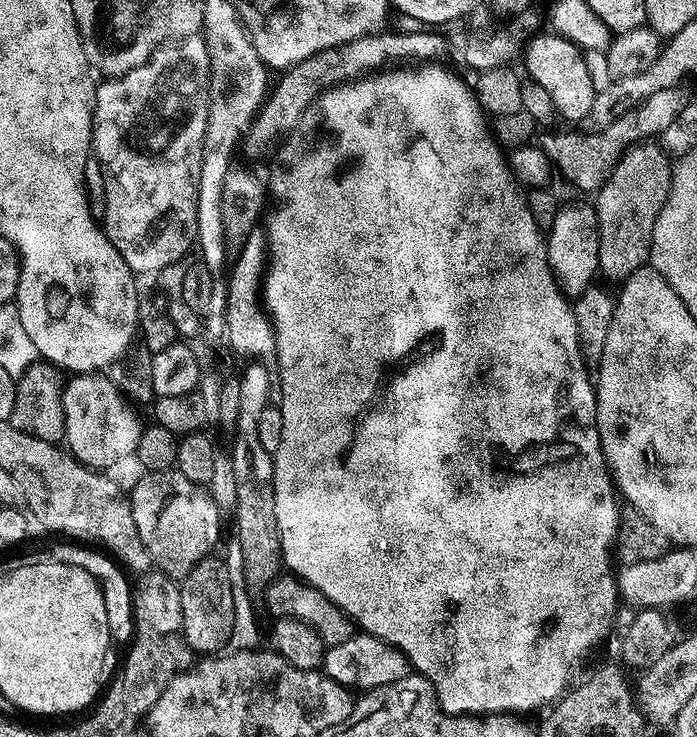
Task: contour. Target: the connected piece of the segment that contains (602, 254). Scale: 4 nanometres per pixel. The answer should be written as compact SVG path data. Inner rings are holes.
M656 142L635 144L614 166L610 178L594 196L598 218L599 275L622 282L634 270L649 263L648 255L654 234L654 222L672 189L674 164L667 152Z

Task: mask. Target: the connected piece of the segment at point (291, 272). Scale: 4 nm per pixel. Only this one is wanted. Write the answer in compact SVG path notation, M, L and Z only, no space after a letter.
M424 62L419 66L412 66L416 68L396 68L393 72L382 72L378 76L365 74L322 92L311 113L312 129L309 130L308 136L312 141L305 146L304 153L300 156L299 142L292 140L293 138L285 139L279 149L280 161L273 166L268 178L266 177L267 191L277 200L277 204L269 210L268 217L266 212L262 220L262 228L267 237L267 268L263 273L262 304L275 332L274 358L276 368L280 371L278 407L282 414L282 443L274 453L272 462L274 514L278 518L282 564L289 573L295 574L303 583L311 584L323 596L330 598L334 606L338 606L352 619L357 629L363 630L369 636L382 638L404 653L408 657L409 665L436 687L436 696L446 712L452 716L488 718L493 714L525 714L524 712L532 712L535 708L547 709L555 705L569 687L568 679L572 676L572 667L607 634L608 627L616 616L616 604L618 605L616 572L612 564L614 565L614 545L622 504L600 445L596 425L596 385L590 372L588 376L590 368L580 349L578 322L572 304L552 277L545 233L534 222L534 214L530 214L525 193L514 179L505 153L490 135L485 113L480 107L473 85L471 88L462 77L447 72L442 65L440 62Z

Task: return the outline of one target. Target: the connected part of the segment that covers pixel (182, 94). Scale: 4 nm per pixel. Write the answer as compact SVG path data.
M203 35L183 36L177 40L167 40L149 58L145 64L130 70L121 76L104 78L95 85L94 99L92 102L92 152L100 161L101 170L104 172L105 184L105 210L102 217L102 231L108 241L126 258L126 266L130 266L133 273L152 272L159 274L163 268L171 264L181 263L188 251L193 251L196 242L196 223L198 222L198 178L202 170L202 150L204 149L204 135L208 121L208 95L212 85L210 74L210 54L206 50Z

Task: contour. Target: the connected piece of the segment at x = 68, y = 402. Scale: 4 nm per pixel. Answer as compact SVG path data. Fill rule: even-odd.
M76 374L65 383L64 397L60 405L64 411L64 440L67 451L71 452L74 459L80 461L86 468L93 470L104 470L107 464L116 464L135 453L138 446L138 438L142 421L136 417L136 412L131 403L126 399L125 393L121 391L118 384L107 380L104 374Z

